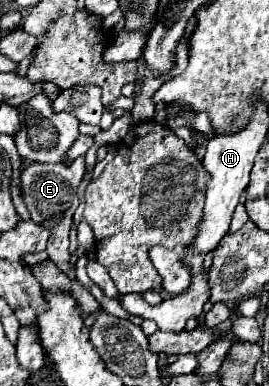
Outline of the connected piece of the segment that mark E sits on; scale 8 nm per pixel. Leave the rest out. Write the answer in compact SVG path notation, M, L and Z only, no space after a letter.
M84 155L74 159L70 165L60 163L60 165L48 165L48 163L26 163L22 173L20 173L20 187L22 187L22 197L24 203L30 211L30 217L34 223L42 223L42 227L50 227L50 241L46 245L48 257L66 271L72 279L76 279L70 271L70 253L68 253L68 233L72 225L72 213L76 211L80 199L78 199L78 185L84 175Z

